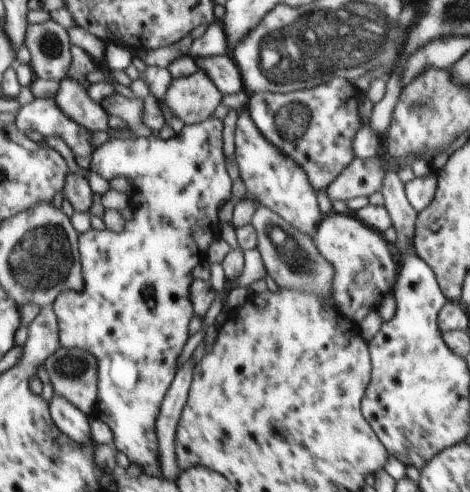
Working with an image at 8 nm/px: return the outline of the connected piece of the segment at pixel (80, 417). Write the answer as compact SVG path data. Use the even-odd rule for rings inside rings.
M53 393L48 403L53 421L62 432L65 432L75 443L90 443L92 436L89 416L67 398L56 393Z

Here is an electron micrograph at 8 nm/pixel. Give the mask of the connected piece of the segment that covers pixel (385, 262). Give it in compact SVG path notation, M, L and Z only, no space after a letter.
M332 212L317 226L313 239L316 248L334 269L332 292L334 307L347 319L359 324L380 306L383 298L393 292L399 273L399 262L394 258L383 234L366 226L353 213Z

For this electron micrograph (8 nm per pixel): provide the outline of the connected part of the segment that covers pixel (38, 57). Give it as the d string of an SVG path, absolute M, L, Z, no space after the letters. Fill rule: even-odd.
M51 17L42 24L30 24L23 42L30 51L30 66L36 78L61 81L71 65L68 31Z

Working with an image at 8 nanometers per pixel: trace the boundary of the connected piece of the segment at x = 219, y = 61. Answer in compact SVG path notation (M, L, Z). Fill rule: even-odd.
M230 53L202 57L196 62L223 94L234 94L243 89L242 75Z

